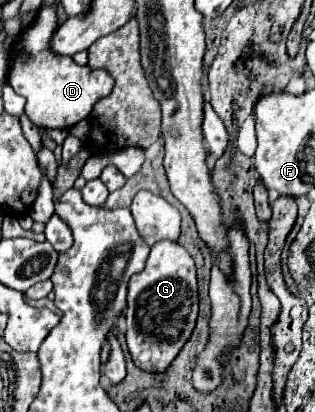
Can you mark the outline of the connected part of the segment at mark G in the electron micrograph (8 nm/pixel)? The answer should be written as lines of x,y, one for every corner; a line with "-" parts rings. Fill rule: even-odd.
158,241
146,261
142,273
132,275
128,283
126,305
126,341
136,367
144,371
164,371
174,355
188,341
198,315
196,269
190,253
176,241

